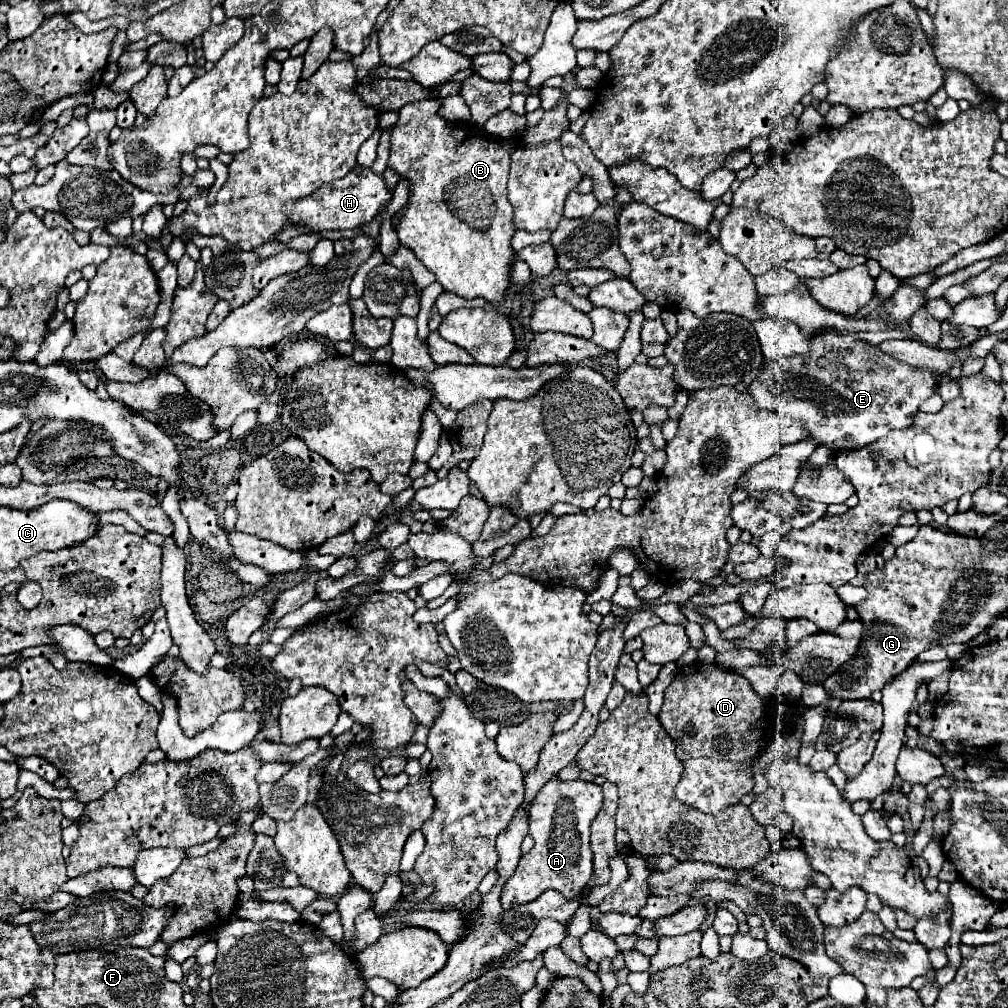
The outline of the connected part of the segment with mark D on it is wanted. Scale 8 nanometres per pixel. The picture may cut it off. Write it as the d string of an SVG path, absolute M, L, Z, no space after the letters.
M692 663L682 667L676 679L668 685L664 693L664 705L658 713L658 719L666 733L676 743L676 755L684 763L684 775L676 785L676 799L688 805L694 805L702 813L718 813L728 805L740 803L740 799L752 791L752 763L760 757L762 749L754 749L760 745L744 745L742 735L758 725L758 721L766 715L768 705L762 701L758 693L752 691L750 683L734 671L722 669L716 663Z

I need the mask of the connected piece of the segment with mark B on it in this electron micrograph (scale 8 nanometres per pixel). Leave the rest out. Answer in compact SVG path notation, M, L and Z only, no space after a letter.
M430 97L430 99L420 99L420 101L412 101L408 105L404 105L400 109L400 119L396 123L396 127L390 133L390 159L388 159L388 167L392 171L396 171L400 177L408 179L410 183L410 197L408 203L404 205L402 217L398 219L398 237L400 237L400 245L408 247L410 251L414 251L414 255L436 275L436 281L444 285L446 291L452 291L464 299L474 299L474 297L484 297L490 305L496 305L498 301L502 301L504 291L508 289L510 283L510 267L512 267L512 259L514 259L514 249L510 247L510 239L516 231L514 227L514 215L512 215L512 207L506 195L506 183L508 183L508 171L510 171L510 153L518 147L518 143L510 141L510 139L498 139L490 133L486 133L486 129L482 127L474 127L474 123L450 123L448 119L440 117L438 109L442 105L440 97Z

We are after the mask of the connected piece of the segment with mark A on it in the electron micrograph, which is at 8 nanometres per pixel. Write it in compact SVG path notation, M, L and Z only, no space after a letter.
M552 779L544 785L544 789L536 795L536 799L530 805L530 835L534 837L534 847L526 855L520 857L520 863L514 871L514 875L508 879L508 883L502 889L502 895L506 895L506 909L510 911L516 905L530 903L532 899L538 899L546 889L584 889L584 885L592 877L592 851L590 851L590 825L594 821L594 815L598 815L602 807L602 789L596 783L584 783L584 781L560 781Z

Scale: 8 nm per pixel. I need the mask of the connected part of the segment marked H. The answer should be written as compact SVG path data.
M356 165L346 177L328 183L326 187L320 187L314 191L314 195L308 195L296 203L288 203L284 211L288 213L290 221L294 225L310 225L312 229L354 229L358 225L364 225L378 217L378 209L388 203L392 195L384 187L384 179L380 175L374 175L372 169L364 169Z

